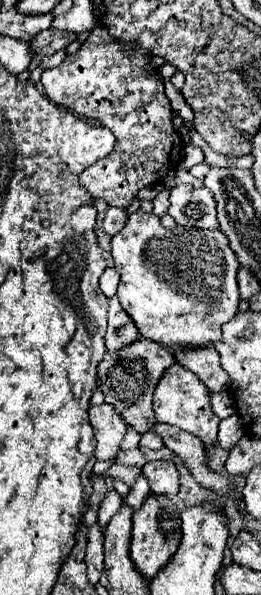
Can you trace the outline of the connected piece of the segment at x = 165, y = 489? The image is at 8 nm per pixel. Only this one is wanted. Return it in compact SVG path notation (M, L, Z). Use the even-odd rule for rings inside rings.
M157 460L157 462L149 462L143 466L143 474L147 476L151 490L153 492L161 492L167 496L175 496L177 494L177 486L174 486L174 474L177 474L177 468L171 460Z

